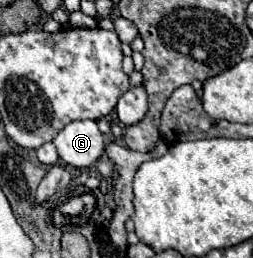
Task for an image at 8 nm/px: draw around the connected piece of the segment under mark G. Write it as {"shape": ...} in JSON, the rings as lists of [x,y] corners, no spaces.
{"shape":[[[73,121],[53,139],[61,161],[73,167],[93,165],[105,151],[103,133],[95,121]]]}

